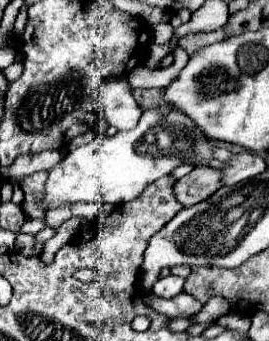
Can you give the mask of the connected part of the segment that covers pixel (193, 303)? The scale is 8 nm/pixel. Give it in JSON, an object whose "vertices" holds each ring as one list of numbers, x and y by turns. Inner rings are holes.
{"vertices":[[186,292,178,294,178,298,172,298,172,300,154,298,154,294,146,294,144,298,146,298,146,304,148,304,152,310,156,310,158,314,164,314,164,316,168,316,168,318,176,318,176,316,192,318,192,316,196,316,196,314,200,312,200,308,202,308,202,304,200,304,194,296,190,296,190,294,186,294]]}

